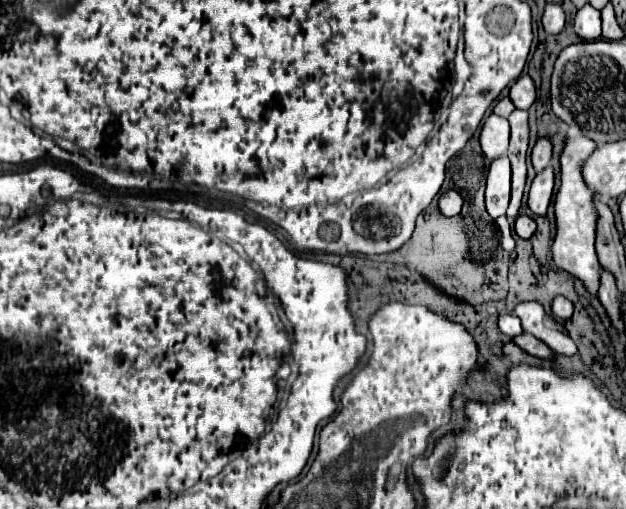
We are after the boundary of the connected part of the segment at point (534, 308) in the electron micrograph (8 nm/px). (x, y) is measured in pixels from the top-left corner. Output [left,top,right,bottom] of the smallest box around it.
[514,302,576,356]

